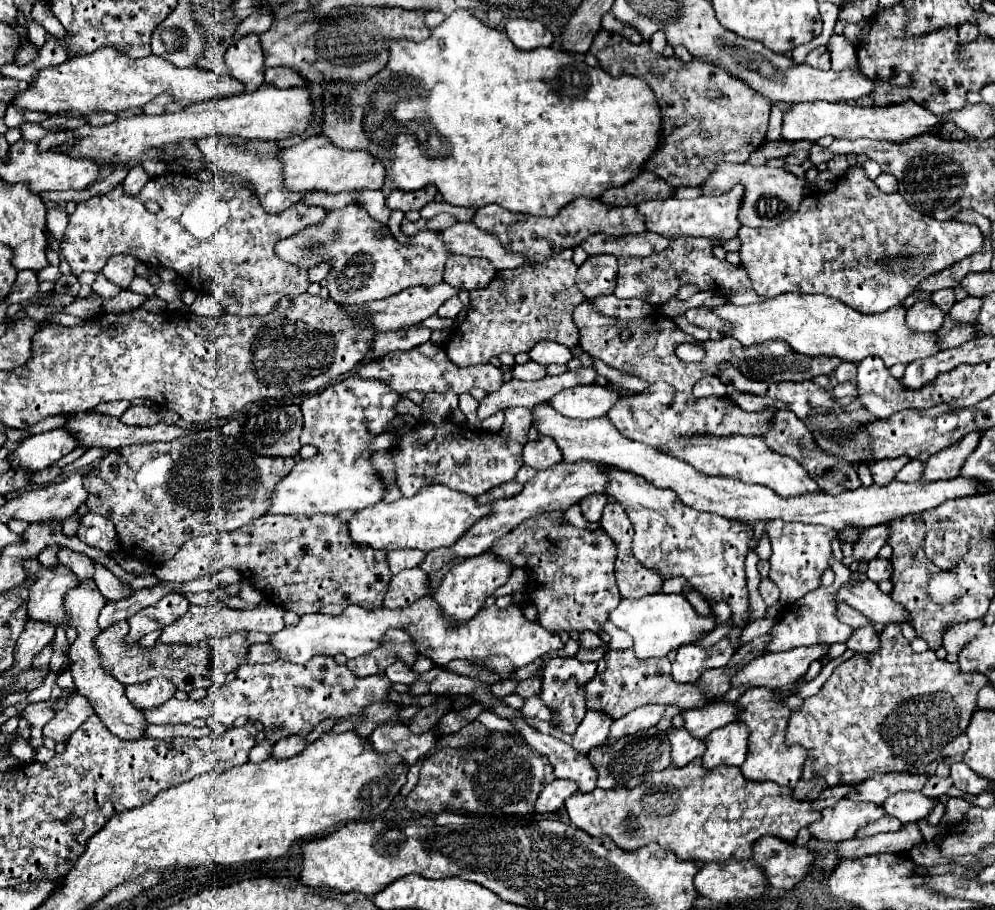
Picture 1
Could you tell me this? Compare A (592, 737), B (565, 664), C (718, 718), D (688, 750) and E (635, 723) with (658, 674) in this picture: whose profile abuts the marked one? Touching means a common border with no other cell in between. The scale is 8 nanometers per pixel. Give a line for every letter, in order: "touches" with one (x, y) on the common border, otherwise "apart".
A: touches (601, 713)
B: touches (588, 680)
C: touches (695, 707)
D: apart
E: touches (639, 707)

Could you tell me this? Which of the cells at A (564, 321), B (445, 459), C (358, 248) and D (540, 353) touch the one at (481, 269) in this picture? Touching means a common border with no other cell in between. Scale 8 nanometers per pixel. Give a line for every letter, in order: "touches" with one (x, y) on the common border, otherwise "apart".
A: touches (487, 285)
B: apart
C: touches (444, 266)
D: apart

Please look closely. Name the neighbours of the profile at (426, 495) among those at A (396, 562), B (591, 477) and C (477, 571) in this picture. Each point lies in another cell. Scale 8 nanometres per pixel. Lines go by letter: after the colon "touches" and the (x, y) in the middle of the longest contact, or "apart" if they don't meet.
A: touches (408, 548)
B: touches (463, 533)
C: apart

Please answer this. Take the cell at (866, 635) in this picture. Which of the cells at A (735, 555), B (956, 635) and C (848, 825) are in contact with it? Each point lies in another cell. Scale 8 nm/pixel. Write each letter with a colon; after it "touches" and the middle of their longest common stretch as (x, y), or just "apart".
A: apart
B: apart
C: apart

